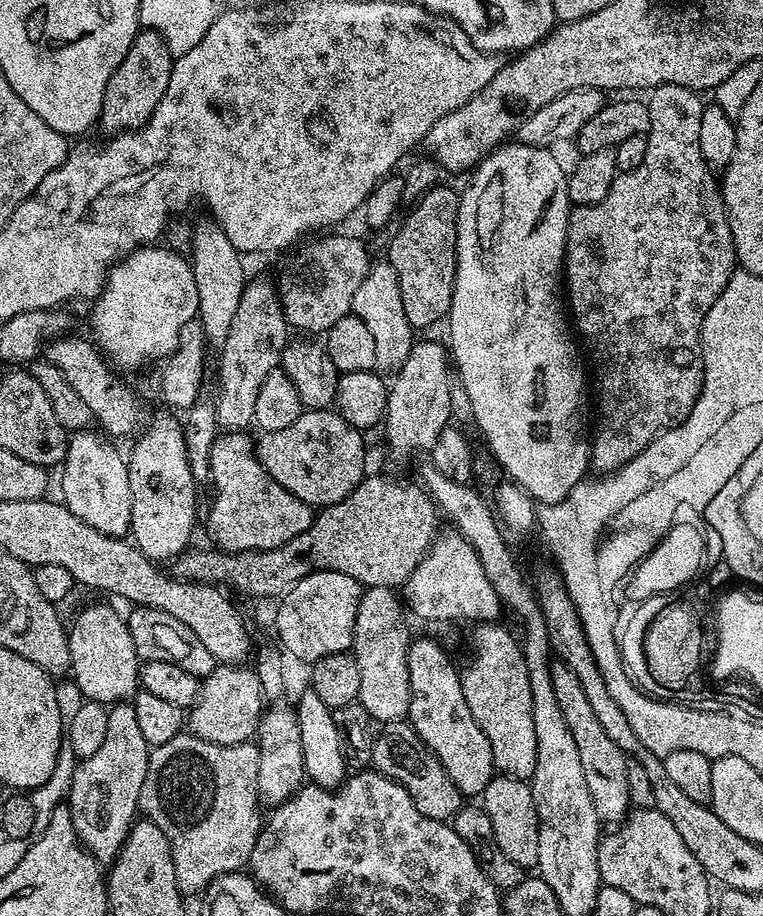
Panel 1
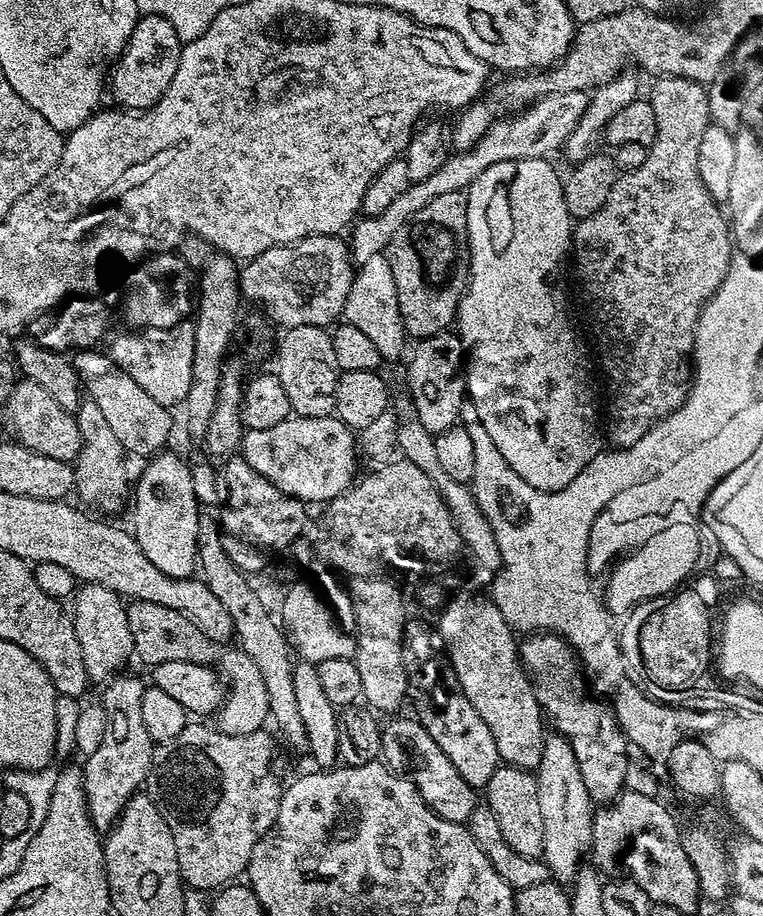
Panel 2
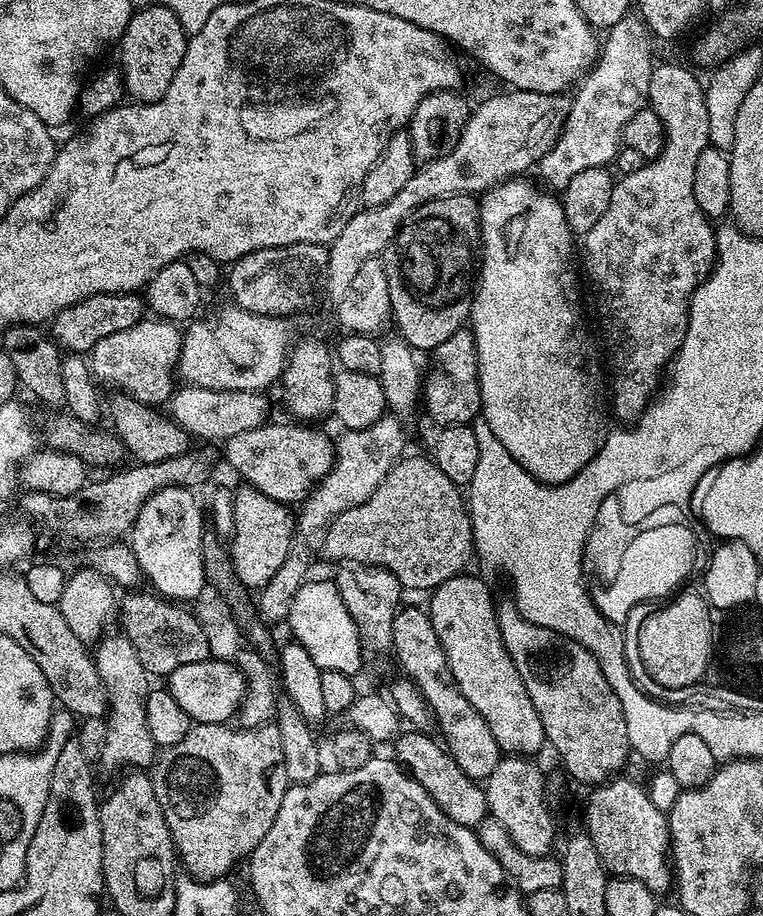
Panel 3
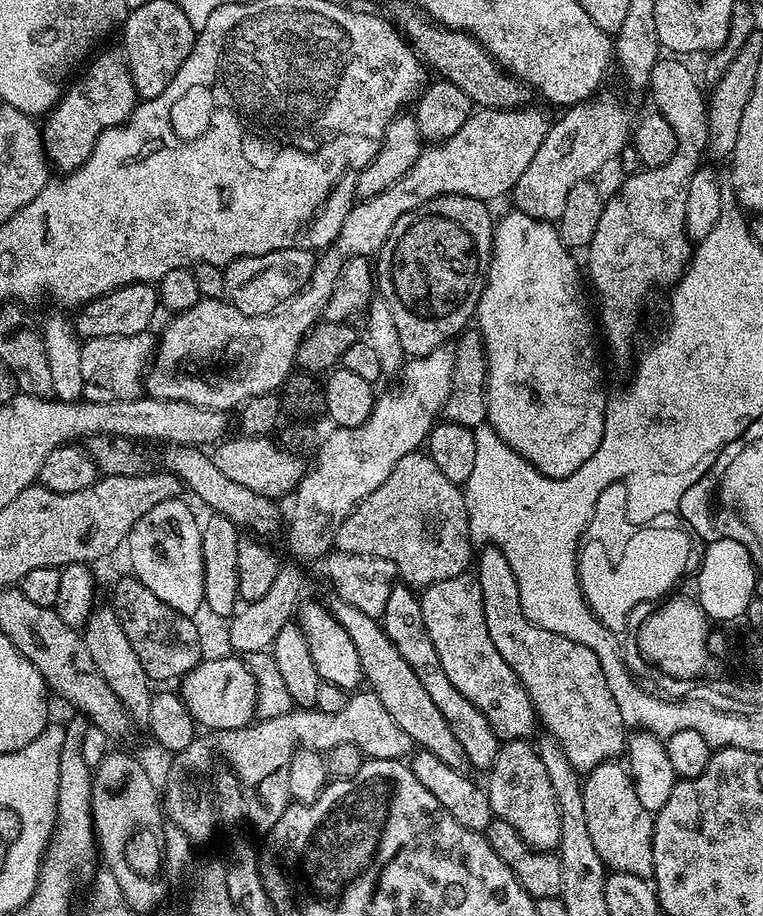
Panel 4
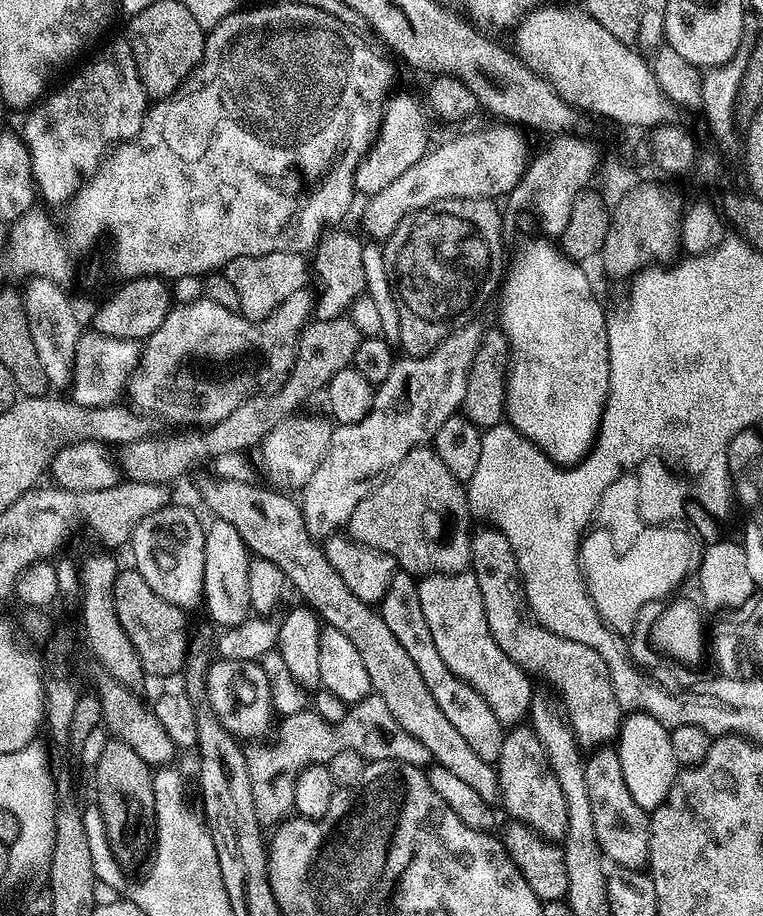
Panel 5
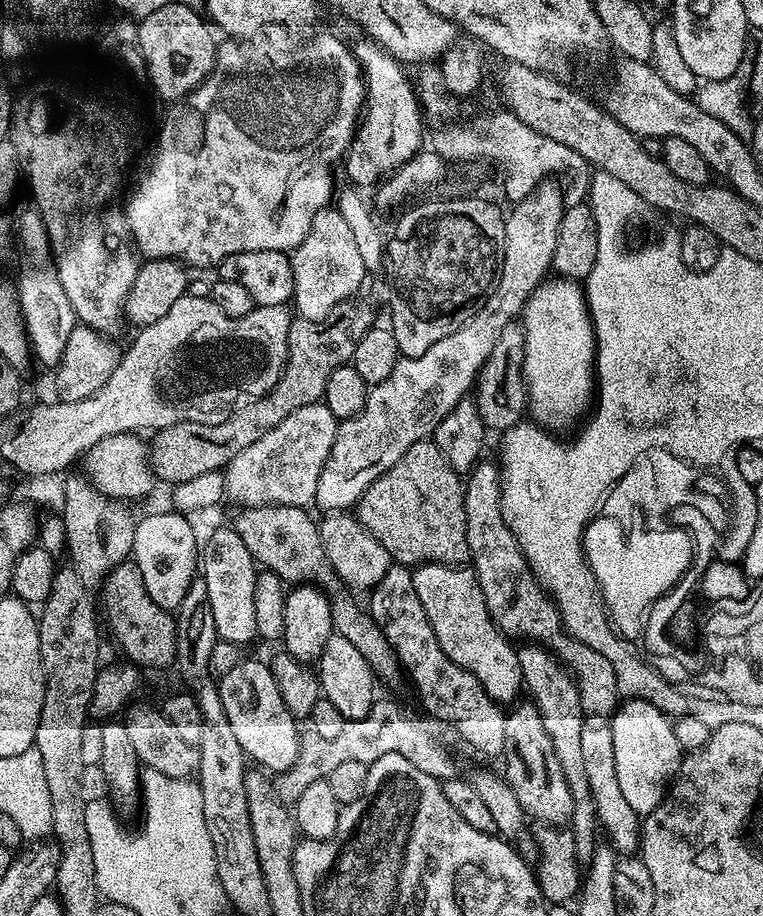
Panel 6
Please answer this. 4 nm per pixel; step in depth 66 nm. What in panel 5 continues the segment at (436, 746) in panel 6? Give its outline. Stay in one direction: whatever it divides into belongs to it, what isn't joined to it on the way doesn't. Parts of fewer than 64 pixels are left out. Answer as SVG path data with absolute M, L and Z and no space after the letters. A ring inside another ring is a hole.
M369 694L366 699L351 705L346 718L342 718L337 724L327 724L311 710L285 716L279 723L275 725L276 741L272 745L256 742L246 752L254 794L254 810L264 826L279 825L293 811L294 786L303 768L310 764L327 764L330 758L334 758L334 754L342 754L342 750L354 750L368 762L397 760L415 768L424 768L432 760L426 746L422 746L422 742L411 737L394 720L389 707L375 694Z

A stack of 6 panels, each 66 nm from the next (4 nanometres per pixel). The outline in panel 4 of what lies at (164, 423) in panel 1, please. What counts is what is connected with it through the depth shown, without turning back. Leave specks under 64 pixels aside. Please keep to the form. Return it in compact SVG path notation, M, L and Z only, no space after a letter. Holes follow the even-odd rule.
M183 499L158 502L154 510L146 510L130 530L126 541L128 560L132 563L131 575L158 594L166 606L178 610L183 616L192 616L205 601L204 566L201 538L201 521L183 504Z

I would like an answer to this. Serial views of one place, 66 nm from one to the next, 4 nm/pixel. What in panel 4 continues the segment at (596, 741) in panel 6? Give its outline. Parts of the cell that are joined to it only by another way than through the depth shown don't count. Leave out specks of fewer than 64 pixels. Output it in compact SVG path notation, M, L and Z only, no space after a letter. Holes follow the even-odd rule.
M607 760L594 766L583 777L582 803L586 806L586 826L590 829L590 838L594 842L594 850L598 850L598 858L602 858L605 869L614 872L629 872L639 876L652 875L652 822L653 813L638 802L638 794L632 785L632 774L623 763Z

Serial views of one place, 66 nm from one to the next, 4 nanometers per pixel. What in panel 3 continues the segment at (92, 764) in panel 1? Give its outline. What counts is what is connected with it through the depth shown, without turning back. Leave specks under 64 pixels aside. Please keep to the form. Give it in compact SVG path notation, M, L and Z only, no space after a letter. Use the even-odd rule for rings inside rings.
M123 634L110 635L102 635L94 648L98 678L104 681L104 691L108 694L108 733L106 746L102 746L98 764L108 772L144 770L158 755L154 738L150 738L150 726L146 726L146 698L150 691L150 673L142 666L142 662L138 662L134 646Z

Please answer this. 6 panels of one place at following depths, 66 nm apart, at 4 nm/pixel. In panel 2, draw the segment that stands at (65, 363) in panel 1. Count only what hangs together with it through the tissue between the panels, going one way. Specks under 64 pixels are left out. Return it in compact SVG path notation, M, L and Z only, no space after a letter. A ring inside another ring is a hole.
M80 350L71 357L71 361L80 388L86 393L87 399L94 401L98 410L102 410L106 423L110 425L110 431L117 436L118 442L122 442L124 451L129 457L151 458L167 445L164 443L172 432L172 416L168 413L171 411L165 405L154 402L154 398L150 398L150 394L146 394L146 390L142 390L142 386L138 386L138 382L134 382L130 374L126 374L126 370L122 370L112 361L111 355L104 353L103 356L100 350Z

